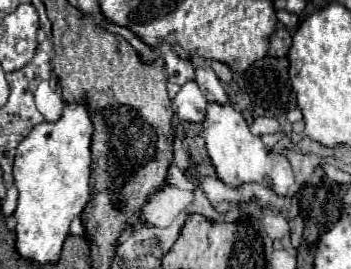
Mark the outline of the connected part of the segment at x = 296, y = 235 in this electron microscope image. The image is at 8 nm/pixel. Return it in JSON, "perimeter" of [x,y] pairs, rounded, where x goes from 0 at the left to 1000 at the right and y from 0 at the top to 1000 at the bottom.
{"perimeter":[[[846,803],[846,810],[829,818],[829,907],[835,907],[835,922],[846,922],[858,907],[858,892],[863,892],[863,848],[869,848],[869,825],[863,825],[858,803]]]}

